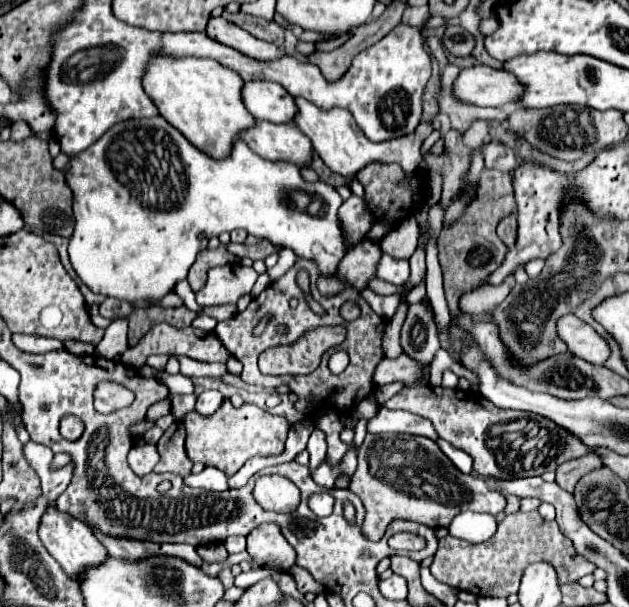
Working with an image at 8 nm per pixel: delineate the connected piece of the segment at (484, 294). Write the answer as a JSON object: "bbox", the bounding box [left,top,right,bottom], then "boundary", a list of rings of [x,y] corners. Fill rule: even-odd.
{"bbox":[460,274,512,314],"boundary":[[[510,274],[502,284],[498,286],[480,286],[478,290],[466,292],[460,298],[460,308],[462,312],[468,314],[482,314],[484,310],[496,308],[504,298],[506,298],[506,290],[512,290],[512,276]]]}

